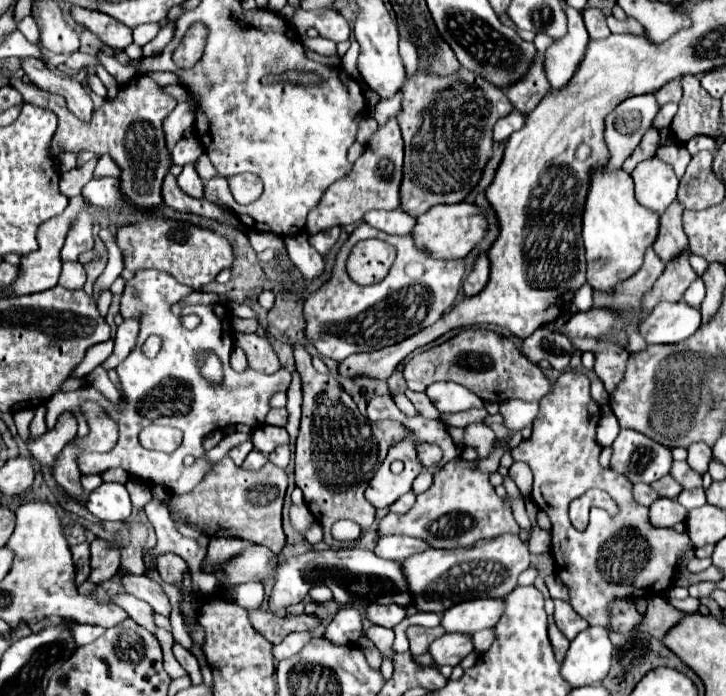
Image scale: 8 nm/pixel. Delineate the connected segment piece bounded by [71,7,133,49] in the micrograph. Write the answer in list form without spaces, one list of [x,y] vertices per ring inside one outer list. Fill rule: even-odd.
[[[73,7],[71,15],[75,21],[87,25],[103,43],[115,49],[125,49],[133,43],[132,30],[129,27],[115,21],[113,17],[101,13],[101,11],[91,11],[83,7]]]

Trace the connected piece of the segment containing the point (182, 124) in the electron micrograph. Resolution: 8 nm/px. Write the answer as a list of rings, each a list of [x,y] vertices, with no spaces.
[[[187,101],[177,103],[177,107],[169,113],[167,121],[163,123],[169,151],[171,151],[171,145],[175,145],[175,141],[179,141],[183,129],[193,127],[193,123],[195,123],[195,111],[193,111],[193,107]]]

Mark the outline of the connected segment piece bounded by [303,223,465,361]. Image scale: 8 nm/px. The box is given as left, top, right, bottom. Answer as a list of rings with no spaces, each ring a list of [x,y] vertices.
[[[361,223],[349,239],[383,239],[397,249],[395,265],[389,275],[373,285],[361,287],[347,275],[347,257],[343,249],[337,255],[335,271],[327,285],[317,293],[309,295],[305,301],[305,323],[307,337],[313,337],[313,345],[319,355],[343,361],[345,357],[361,351],[383,349],[395,345],[421,329],[439,321],[455,303],[461,289],[461,279],[465,275],[465,261],[439,261],[429,257],[425,251],[417,249],[413,235],[389,235],[367,223]]]

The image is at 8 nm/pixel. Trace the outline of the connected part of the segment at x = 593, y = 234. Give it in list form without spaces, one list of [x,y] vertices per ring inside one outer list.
[[[595,169],[591,189],[583,213],[583,241],[587,251],[587,283],[595,291],[611,293],[621,281],[633,277],[641,265],[645,251],[653,247],[659,233],[659,215],[643,209],[635,201],[633,179],[623,169],[605,171]]]

